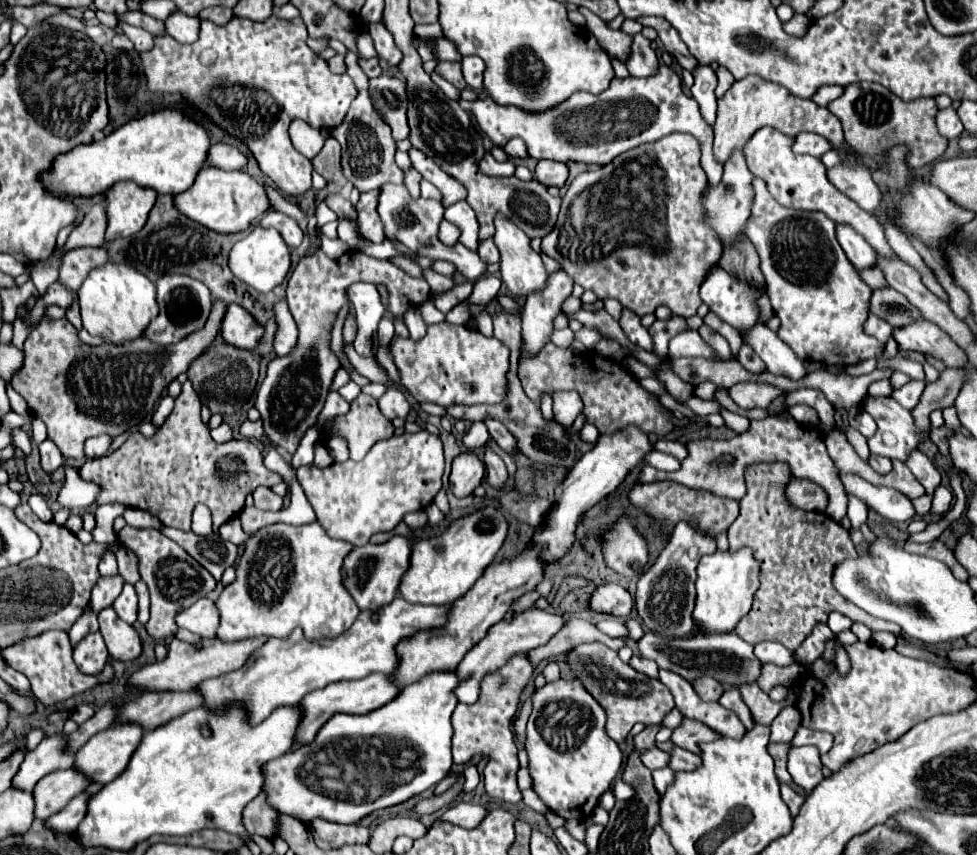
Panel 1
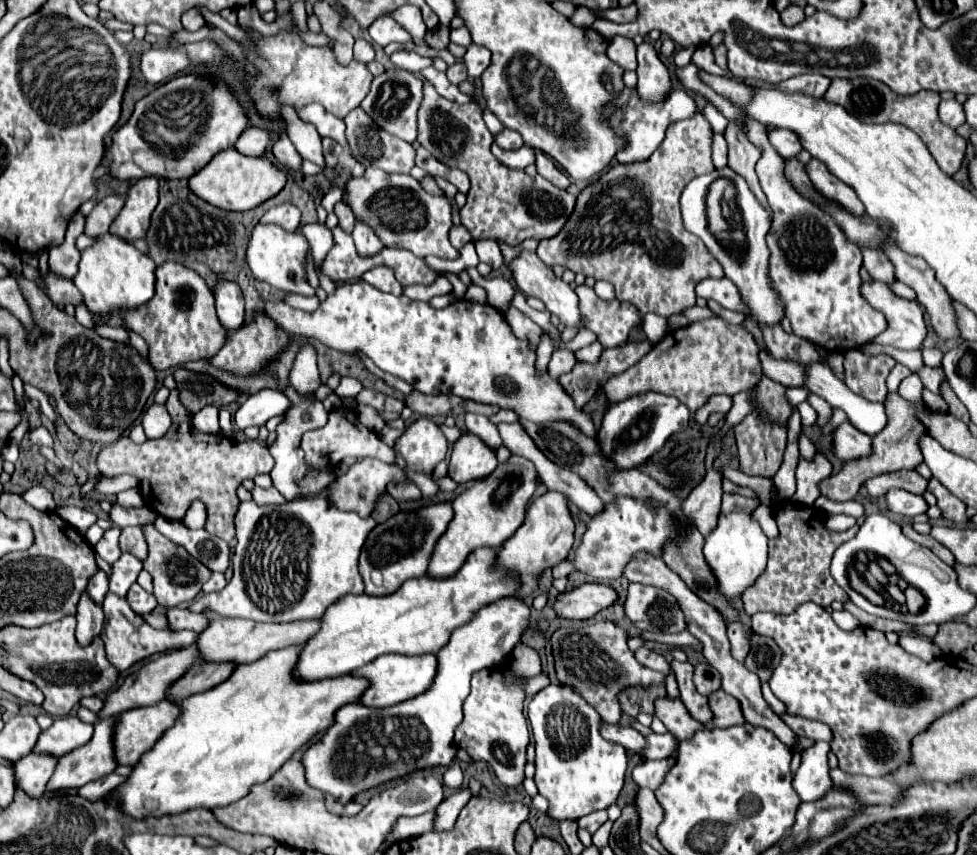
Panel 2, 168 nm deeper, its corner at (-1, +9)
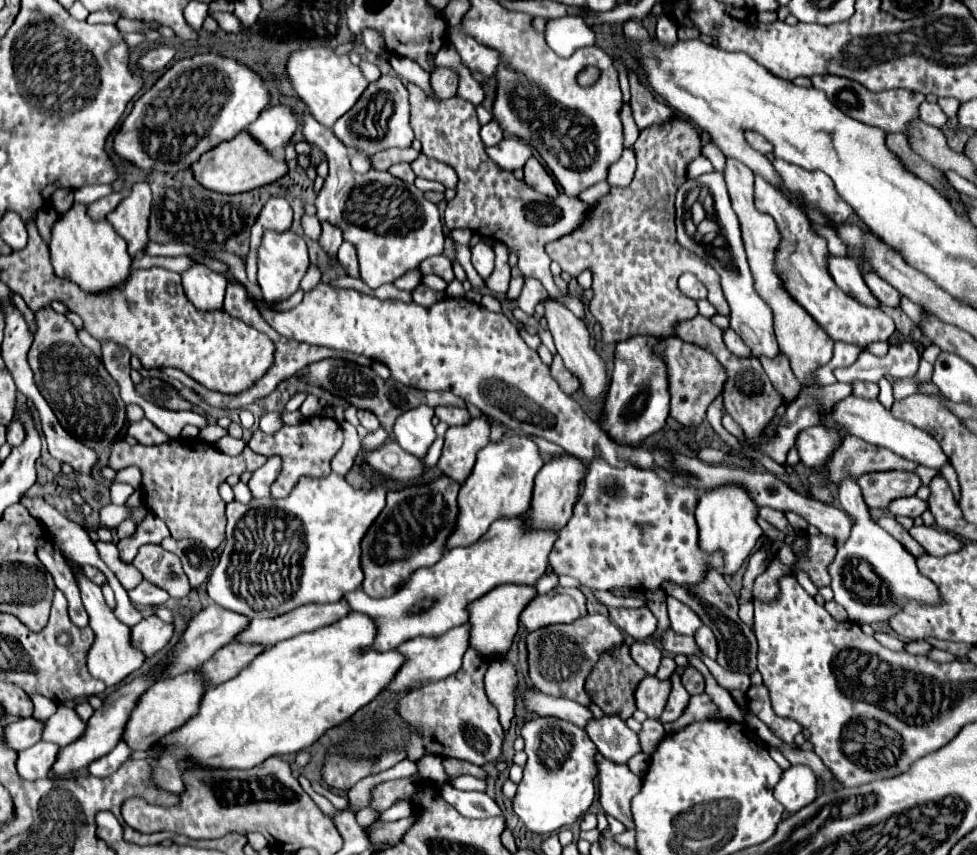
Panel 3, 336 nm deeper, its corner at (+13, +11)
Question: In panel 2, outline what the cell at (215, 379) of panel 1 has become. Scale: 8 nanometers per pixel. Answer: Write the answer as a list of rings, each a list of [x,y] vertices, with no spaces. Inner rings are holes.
[[[179,367],[173,375],[177,381],[177,389],[181,387],[181,403],[189,407],[193,413],[203,409],[205,405],[223,407],[241,397],[239,389],[231,389],[209,375],[193,373],[183,367]]]

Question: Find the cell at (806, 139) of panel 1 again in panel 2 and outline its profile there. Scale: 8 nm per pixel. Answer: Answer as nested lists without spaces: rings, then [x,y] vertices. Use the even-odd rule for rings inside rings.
[[[773,129],[769,135],[769,143],[783,157],[795,157],[803,151],[803,147],[799,147],[799,135],[787,129]]]

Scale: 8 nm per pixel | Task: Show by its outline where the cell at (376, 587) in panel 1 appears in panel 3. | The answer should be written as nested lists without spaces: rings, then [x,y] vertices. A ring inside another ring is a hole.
[[[441,475],[431,483],[411,485],[387,495],[387,507],[369,527],[361,543],[361,565],[365,573],[363,591],[367,595],[377,597],[373,589],[373,581],[377,577],[383,577],[385,595],[393,595],[401,585],[407,583],[413,571],[419,567],[431,567],[443,557],[449,533],[453,533],[453,525],[457,525],[457,489],[461,489],[457,481]]]

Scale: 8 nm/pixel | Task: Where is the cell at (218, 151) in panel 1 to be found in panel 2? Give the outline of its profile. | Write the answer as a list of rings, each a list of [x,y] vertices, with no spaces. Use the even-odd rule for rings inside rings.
[[[247,127],[243,131],[243,135],[237,139],[235,149],[243,155],[251,155],[251,157],[261,157],[265,147],[269,143],[269,131],[265,129],[257,129],[257,127]]]

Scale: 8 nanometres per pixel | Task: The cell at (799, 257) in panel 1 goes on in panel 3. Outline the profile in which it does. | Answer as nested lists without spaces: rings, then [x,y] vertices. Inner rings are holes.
[[[755,175],[755,205],[759,211],[771,215],[783,235],[781,249],[777,253],[777,269],[781,279],[785,281],[787,291],[791,297],[805,305],[805,311],[829,333],[833,341],[853,343],[865,349],[869,343],[875,341],[887,341],[893,331],[895,323],[889,315],[885,315],[879,307],[865,307],[863,303],[855,301],[853,297],[845,295],[835,281],[829,277],[827,271],[827,243],[817,237],[811,229],[811,223],[805,213],[801,213],[795,205],[791,205],[769,181],[765,181],[761,175]]]

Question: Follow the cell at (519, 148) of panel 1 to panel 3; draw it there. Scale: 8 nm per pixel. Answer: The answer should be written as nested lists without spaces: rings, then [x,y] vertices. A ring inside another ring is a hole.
[[[493,119],[491,123],[483,125],[483,129],[481,129],[481,137],[483,137],[483,143],[485,143],[487,147],[497,145],[497,141],[503,139],[503,129],[501,129],[501,125]]]

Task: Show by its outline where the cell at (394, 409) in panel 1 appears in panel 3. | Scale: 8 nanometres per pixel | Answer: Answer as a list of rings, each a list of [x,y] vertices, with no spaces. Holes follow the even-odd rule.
[[[359,411],[359,423],[367,429],[367,431],[377,431],[379,429],[379,421],[377,421],[377,417],[373,415],[373,413],[369,413],[369,411]]]

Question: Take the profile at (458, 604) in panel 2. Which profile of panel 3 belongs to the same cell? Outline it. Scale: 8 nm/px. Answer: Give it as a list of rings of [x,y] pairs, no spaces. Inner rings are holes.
[[[527,515],[517,517],[503,517],[497,519],[489,531],[469,547],[457,547],[443,555],[439,563],[427,569],[417,569],[409,581],[391,597],[373,599],[357,589],[345,599],[349,601],[353,611],[363,611],[377,621],[379,633],[375,639],[375,649],[391,651],[397,645],[417,637],[417,635],[441,635],[451,627],[459,627],[469,621],[469,603],[477,601],[497,585],[505,583],[519,583],[519,585],[533,585],[541,575],[545,575],[549,563],[547,555],[557,539],[557,531],[553,529],[529,529]],[[423,597],[433,597],[437,603],[421,611],[419,615],[409,615],[409,609],[421,601]]]

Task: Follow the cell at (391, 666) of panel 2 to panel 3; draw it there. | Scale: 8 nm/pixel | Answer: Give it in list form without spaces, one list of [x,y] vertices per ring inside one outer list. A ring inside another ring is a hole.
[[[469,623],[453,627],[439,637],[421,635],[405,641],[403,645],[397,647],[397,651],[401,651],[407,657],[407,661],[401,667],[401,671],[395,675],[393,683],[389,685],[389,691],[411,691],[411,689],[419,689],[421,685],[455,675],[461,669],[461,661],[467,649],[469,649]]]

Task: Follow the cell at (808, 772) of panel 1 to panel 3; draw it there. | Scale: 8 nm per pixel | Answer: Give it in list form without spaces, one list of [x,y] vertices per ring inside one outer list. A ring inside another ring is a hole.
[[[791,765],[775,787],[775,799],[787,813],[797,813],[817,797],[817,781],[809,767]]]

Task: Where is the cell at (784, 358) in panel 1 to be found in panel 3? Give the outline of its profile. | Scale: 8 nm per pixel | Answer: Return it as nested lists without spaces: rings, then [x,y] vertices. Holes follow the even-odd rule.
[[[849,395],[845,397],[843,401],[839,401],[835,407],[833,407],[833,417],[855,437],[861,437],[863,441],[869,441],[877,447],[885,447],[885,449],[891,449],[893,453],[897,453],[899,457],[905,457],[905,459],[911,459],[919,465],[925,465],[925,467],[931,467],[931,469],[939,469],[941,465],[947,463],[947,455],[941,453],[941,447],[939,443],[929,437],[929,433],[917,429],[915,425],[909,425],[901,419],[895,419],[891,415],[891,411],[887,411],[879,401],[867,401],[867,399],[861,399],[861,397],[855,397],[855,395]]]

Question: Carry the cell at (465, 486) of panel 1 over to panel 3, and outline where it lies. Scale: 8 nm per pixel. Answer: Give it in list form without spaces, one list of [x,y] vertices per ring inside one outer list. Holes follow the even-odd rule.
[[[487,415],[471,417],[465,425],[449,427],[445,433],[443,455],[437,463],[441,473],[463,483],[475,465],[475,455],[489,443],[491,419]]]

